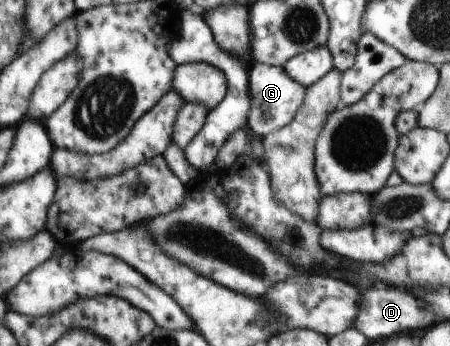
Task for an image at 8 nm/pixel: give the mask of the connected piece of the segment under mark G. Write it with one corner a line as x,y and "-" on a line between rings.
253,63
250,66
249,75
251,109
247,128
261,139
292,123
305,101
306,89
290,78
282,66

